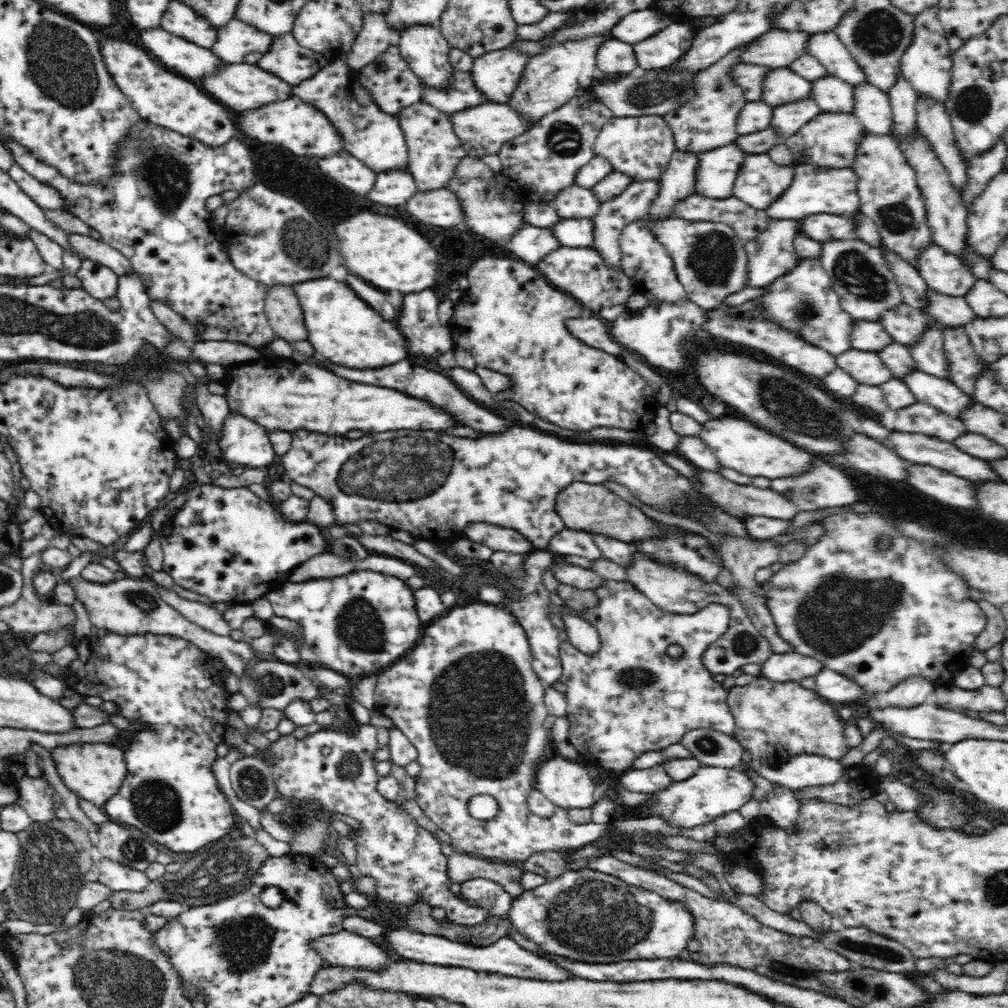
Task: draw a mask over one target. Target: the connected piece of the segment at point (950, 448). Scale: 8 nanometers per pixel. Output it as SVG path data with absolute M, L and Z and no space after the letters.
M870 418L860 419L860 428L866 436L874 438L878 442L881 442L886 449L892 451L900 458L906 458L908 462L916 462L916 464L928 464L928 466L934 466L934 468L940 468L940 470L948 470L952 472L954 476L960 476L960 478L968 478L968 480L978 481L1002 481L999 476L991 470L988 460L982 460L971 454L964 454L960 452L954 443L942 442L942 440L936 440L936 438L930 438L920 433L902 432L896 429L889 430L884 427L880 422L874 421Z

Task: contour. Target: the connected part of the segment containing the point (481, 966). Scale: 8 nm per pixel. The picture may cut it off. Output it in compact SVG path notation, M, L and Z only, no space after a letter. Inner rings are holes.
M391 927L390 932L384 936L384 942L400 956L410 958L410 960L420 960L426 964L456 964L462 968L476 968L476 972L500 972L506 976L540 976L540 980L566 980L570 976L560 976L552 964L544 964L544 960L537 958L532 952L516 943L510 937L502 937L494 944L485 947L474 947L459 943L455 940L448 940L443 936L432 934L421 934L411 930Z

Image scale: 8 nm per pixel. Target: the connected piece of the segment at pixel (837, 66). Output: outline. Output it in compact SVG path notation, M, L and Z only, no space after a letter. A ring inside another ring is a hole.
M834 30L830 32L810 33L806 44L809 55L816 57L826 67L827 74L858 87L867 82L866 73L852 56L852 53L841 43Z

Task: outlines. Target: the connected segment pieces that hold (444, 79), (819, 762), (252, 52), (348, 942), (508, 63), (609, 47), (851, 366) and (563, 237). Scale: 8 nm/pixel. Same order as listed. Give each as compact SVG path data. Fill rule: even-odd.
M416 26L411 28L406 28L403 32L400 32L400 38L398 39L398 48L400 49L400 54L402 58L410 65L412 72L416 73L416 76L421 78L421 82L429 88L435 88L435 90L440 90L440 88L451 87L452 72L455 68L450 63L450 57L448 57L448 52L450 52L451 47L449 42L443 37L440 28L434 28L432 26Z
M798 754L779 768L770 768L748 757L748 767L770 783L786 786L793 791L838 783L846 769L840 760L818 754Z
M234 17L228 24L218 27L216 42L210 46L210 51L226 63L256 65L268 52L273 37L272 33Z
M345 929L316 937L309 946L330 964L380 964L380 960L388 960L382 948Z
M512 44L475 57L471 75L476 87L490 102L508 102L531 57L528 52L512 47Z
M610 38L598 46L596 66L601 74L627 74L639 70L633 44Z
M850 349L836 357L835 363L844 369L858 384L878 386L893 377L877 352Z
M560 219L551 230L564 247L586 248L596 243L596 224L592 219Z

